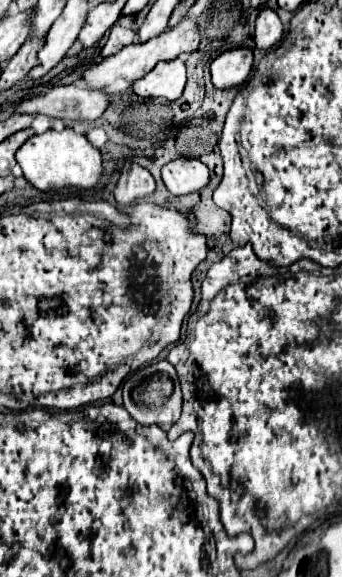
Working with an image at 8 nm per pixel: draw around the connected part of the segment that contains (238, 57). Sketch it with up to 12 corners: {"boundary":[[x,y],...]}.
{"boundary":[[235,48],[211,62],[217,90],[241,86],[253,68],[253,52]]}

